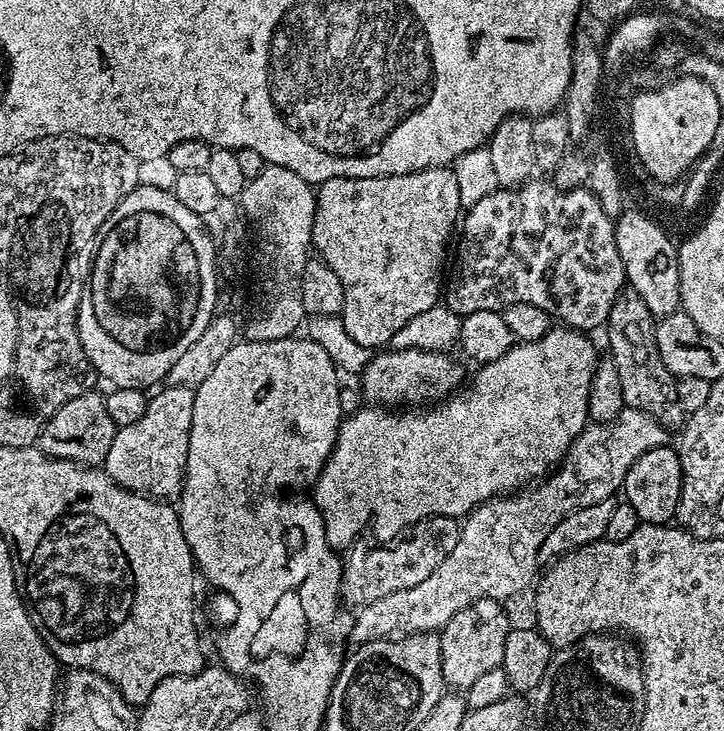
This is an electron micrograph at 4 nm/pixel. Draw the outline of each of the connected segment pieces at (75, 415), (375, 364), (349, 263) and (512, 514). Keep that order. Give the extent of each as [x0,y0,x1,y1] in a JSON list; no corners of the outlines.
[[38,390,116,466],[358,346,466,406],[312,166,462,350],[350,488,570,646]]

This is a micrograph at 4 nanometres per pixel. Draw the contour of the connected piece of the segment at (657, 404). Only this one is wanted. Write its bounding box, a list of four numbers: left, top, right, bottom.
[606,287,686,430]

